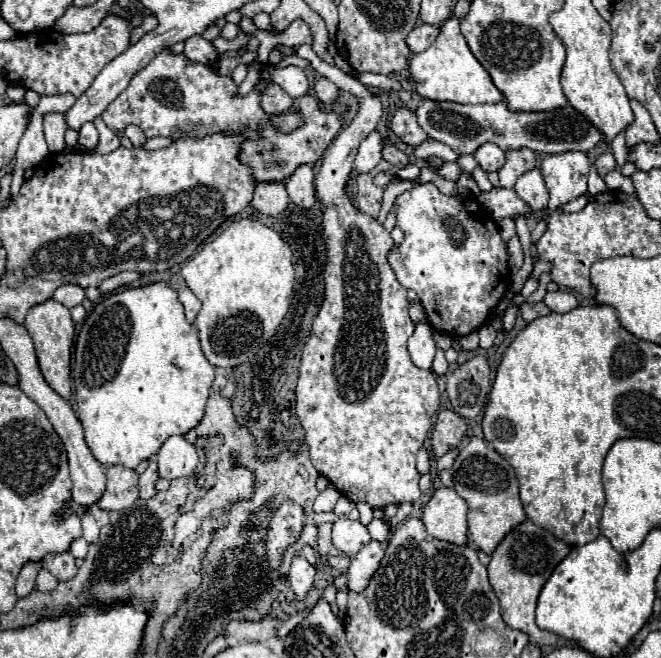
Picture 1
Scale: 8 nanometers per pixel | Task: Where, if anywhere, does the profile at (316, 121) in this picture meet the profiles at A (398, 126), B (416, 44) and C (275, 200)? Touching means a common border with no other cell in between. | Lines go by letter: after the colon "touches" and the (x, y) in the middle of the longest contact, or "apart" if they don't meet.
A: apart
B: apart
C: touches (270, 180)

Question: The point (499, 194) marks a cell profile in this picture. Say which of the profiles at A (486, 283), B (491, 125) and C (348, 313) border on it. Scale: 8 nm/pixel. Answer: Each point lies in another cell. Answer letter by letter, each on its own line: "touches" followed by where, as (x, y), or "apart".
A: touches (484, 211)
B: apart
C: apart

